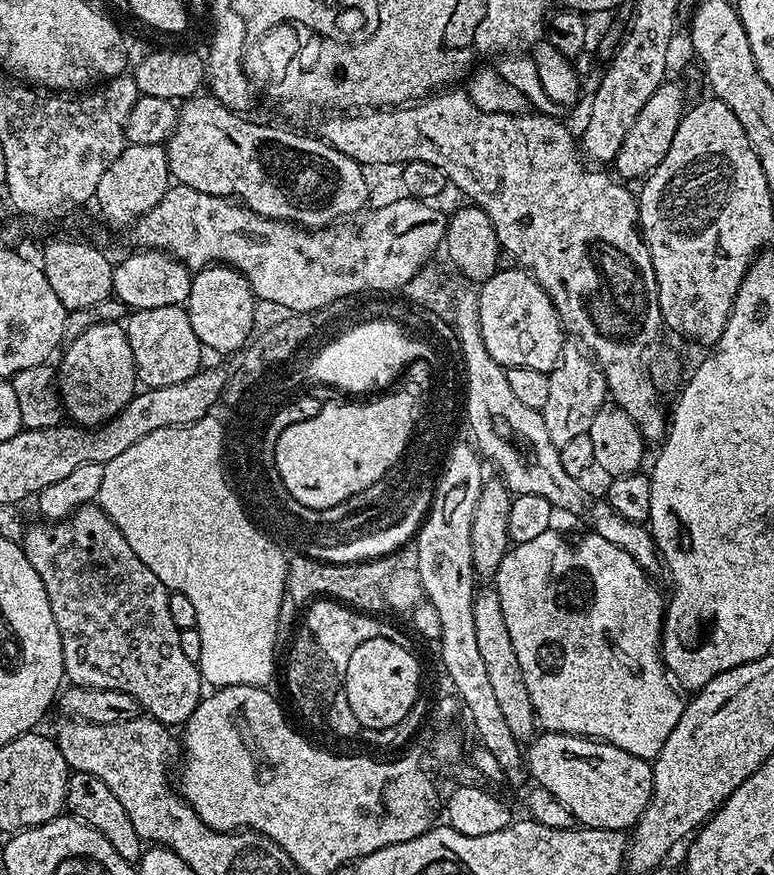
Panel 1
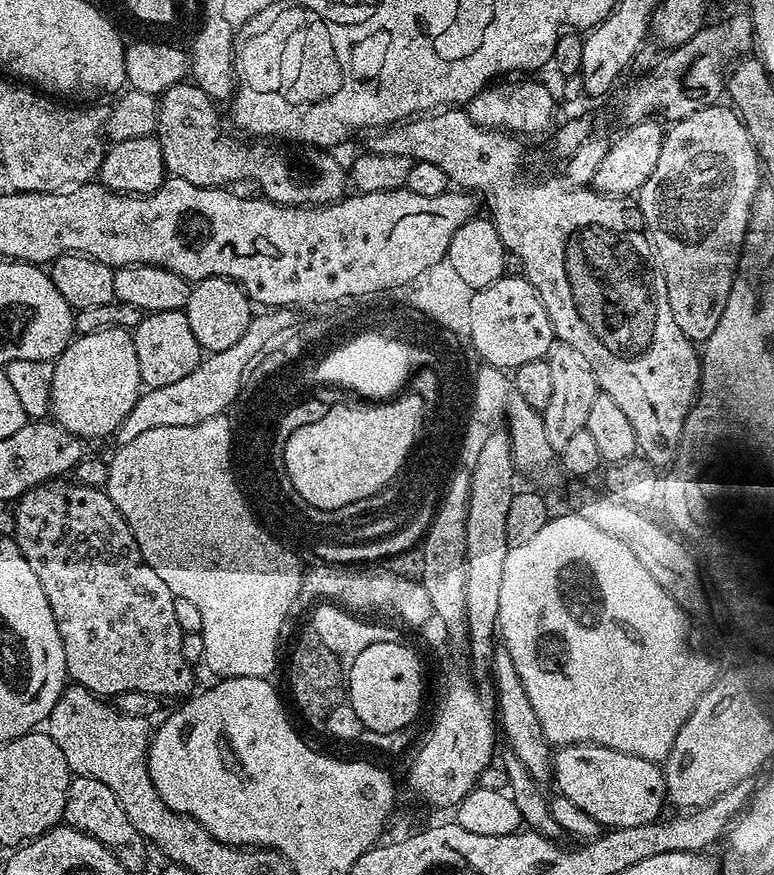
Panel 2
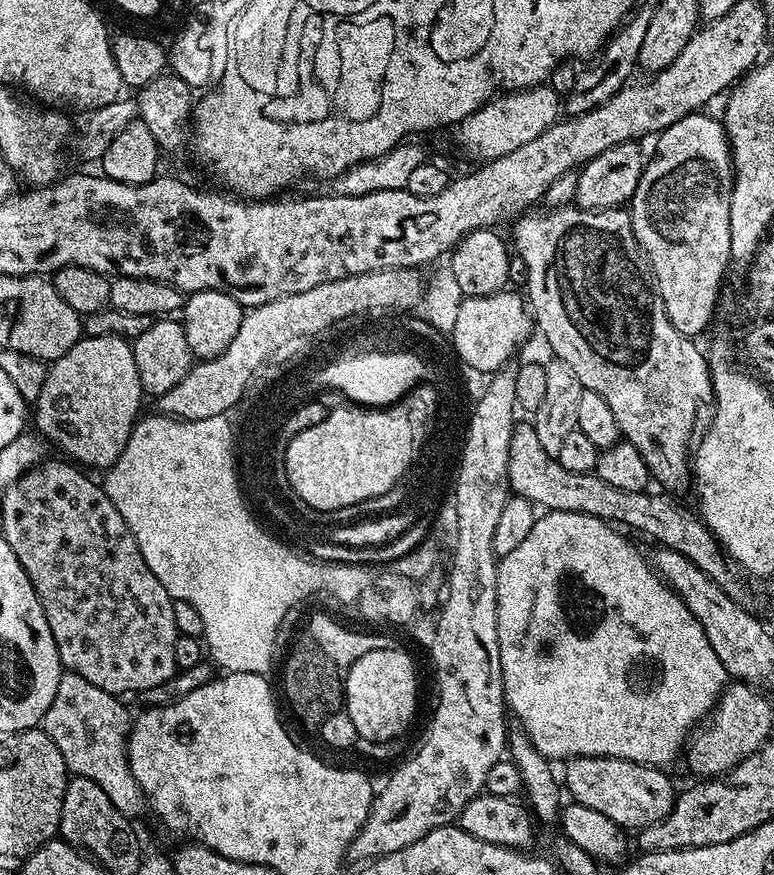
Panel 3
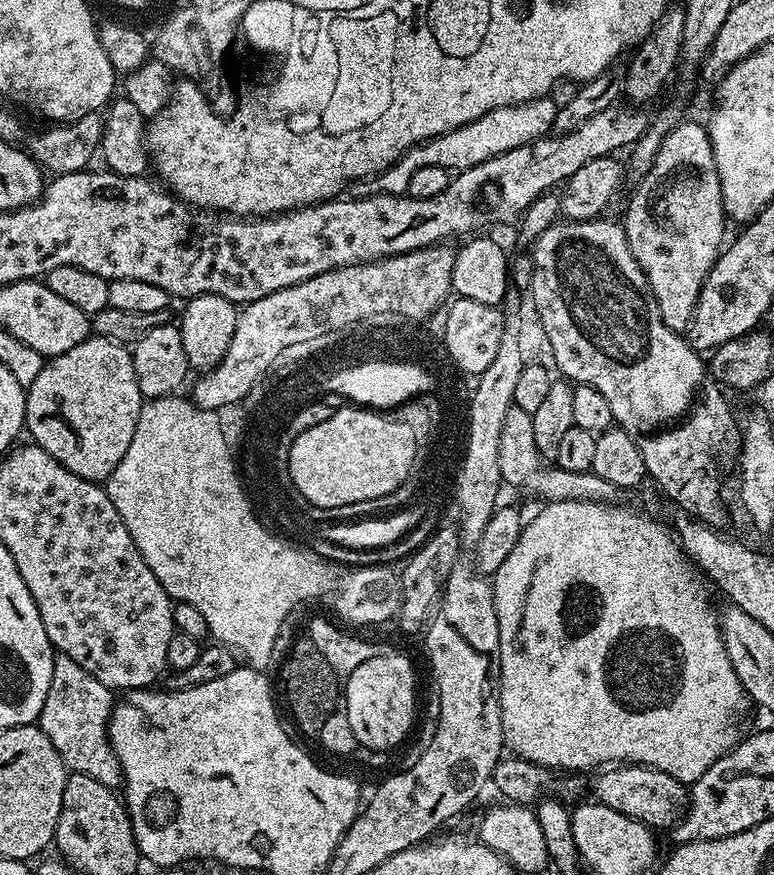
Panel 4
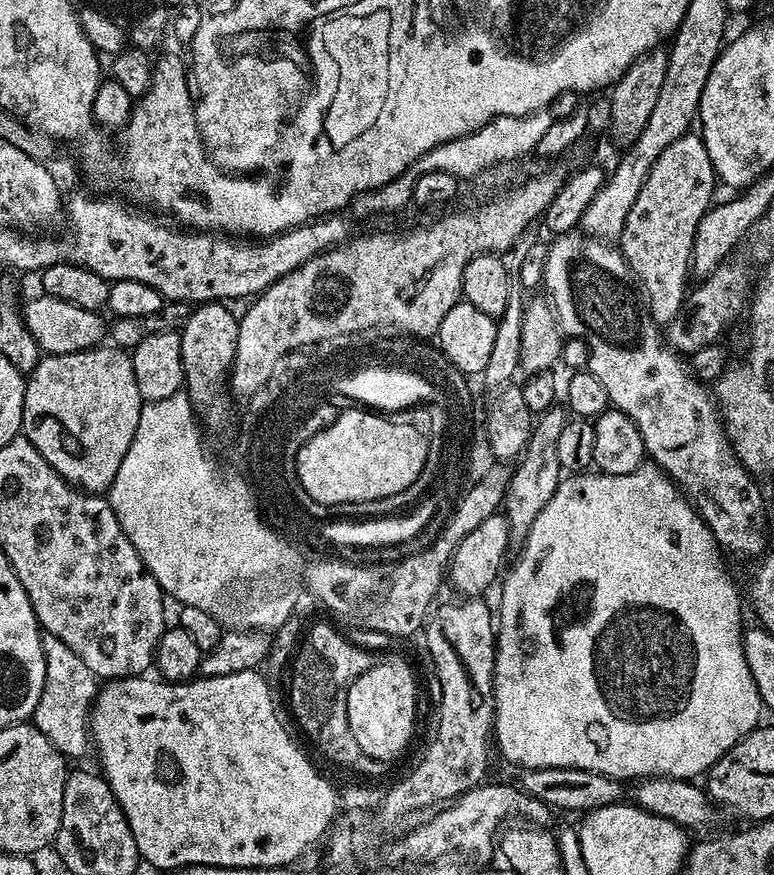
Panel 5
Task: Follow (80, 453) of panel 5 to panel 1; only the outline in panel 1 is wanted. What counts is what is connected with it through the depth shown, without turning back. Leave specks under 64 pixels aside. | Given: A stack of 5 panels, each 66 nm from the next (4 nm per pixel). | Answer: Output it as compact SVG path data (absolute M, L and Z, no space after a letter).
M95 324L63 349L58 363L60 402L77 425L99 426L114 418L138 391L134 354L120 324Z

